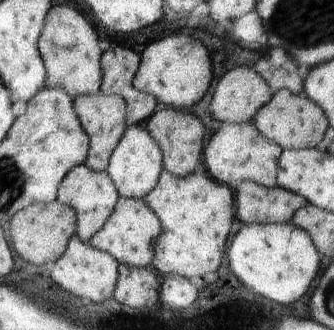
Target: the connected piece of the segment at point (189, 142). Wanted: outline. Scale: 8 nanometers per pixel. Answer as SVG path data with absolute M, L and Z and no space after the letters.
M162 108L162 110L153 112L143 125L160 147L164 171L180 176L180 178L186 178L202 166L206 130L204 124L196 116L186 114L182 110L174 110L174 108Z

